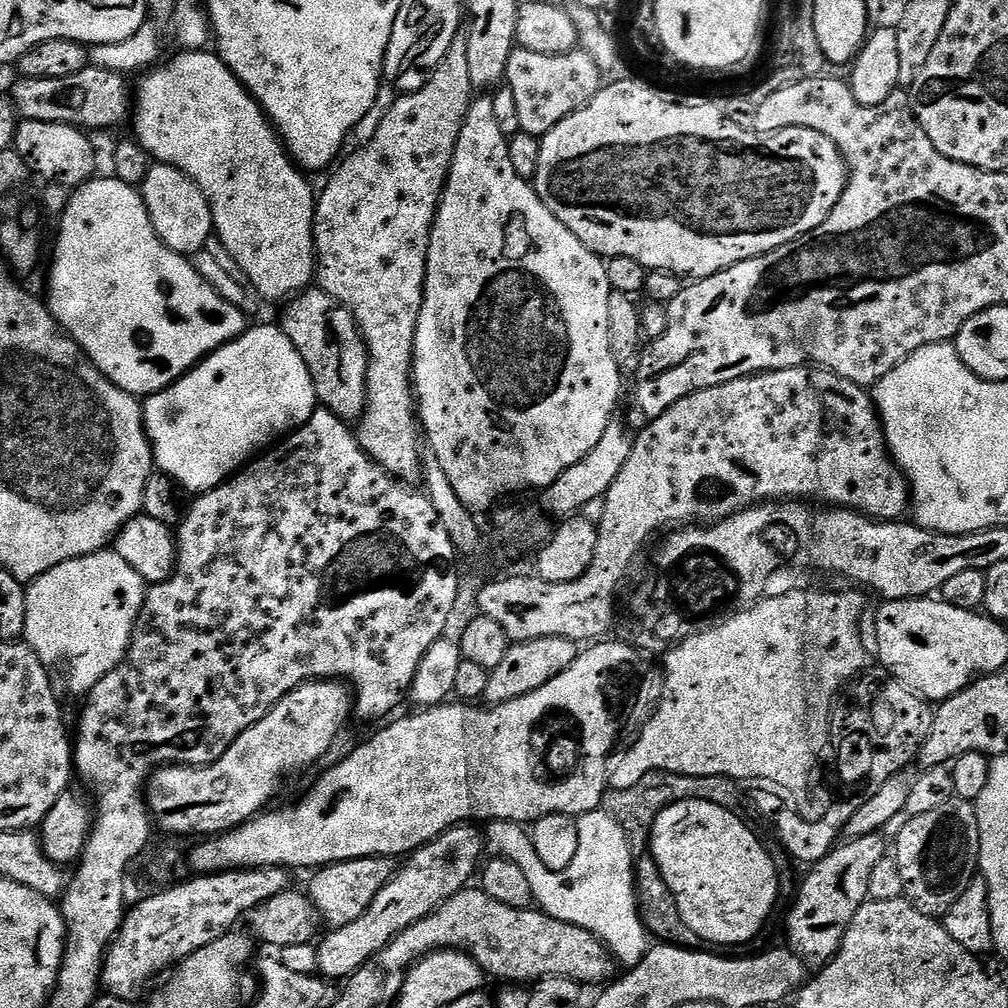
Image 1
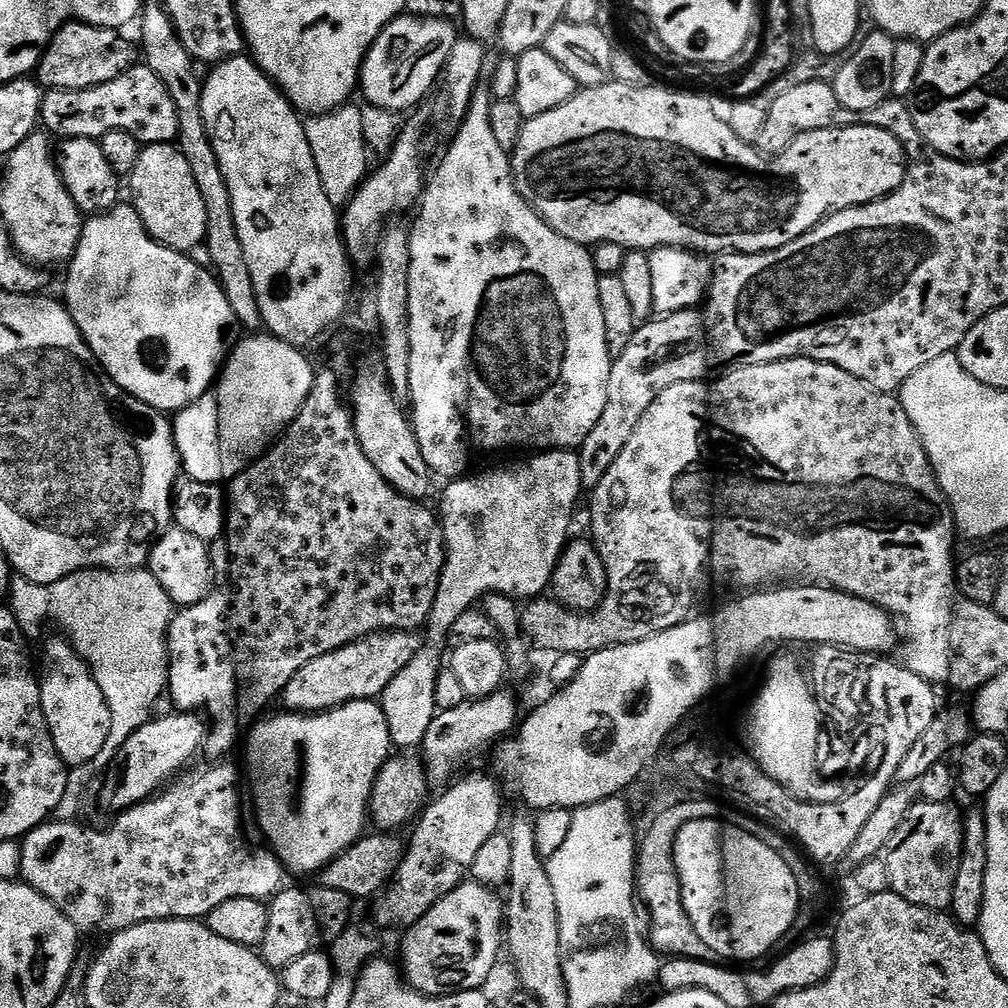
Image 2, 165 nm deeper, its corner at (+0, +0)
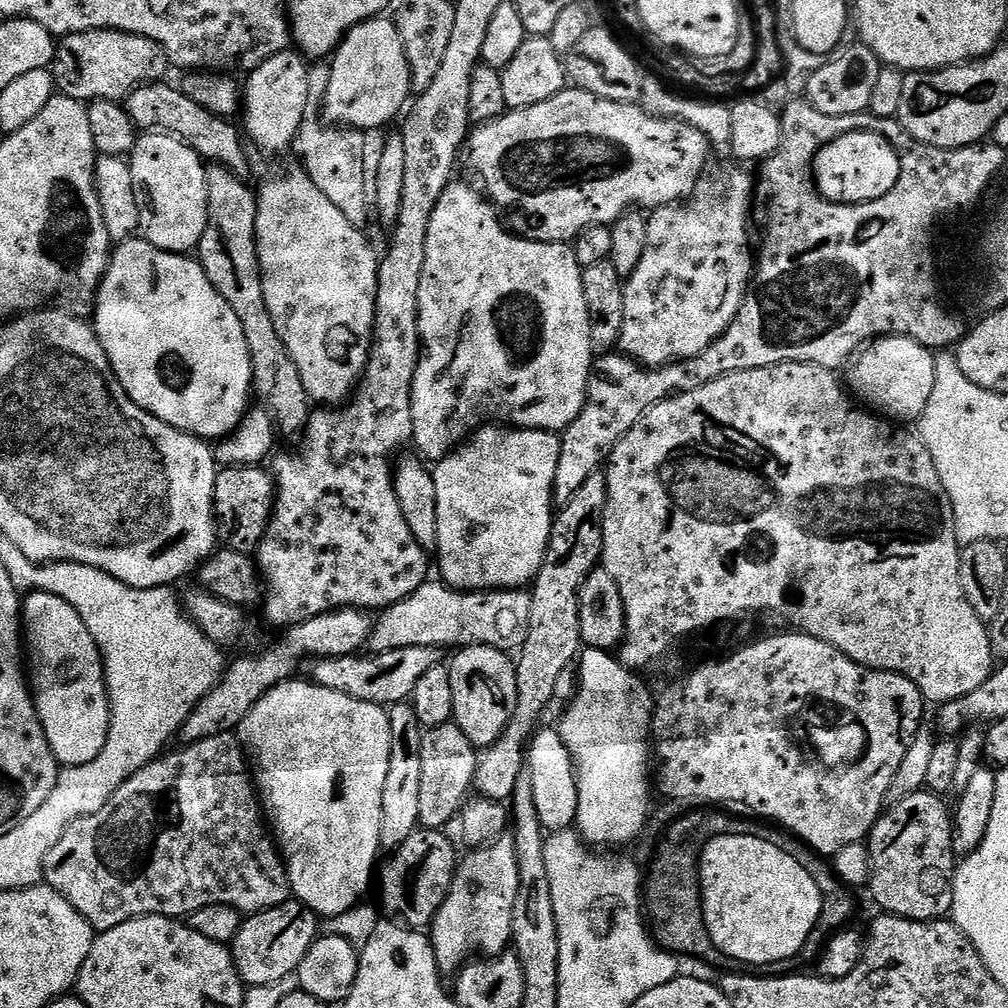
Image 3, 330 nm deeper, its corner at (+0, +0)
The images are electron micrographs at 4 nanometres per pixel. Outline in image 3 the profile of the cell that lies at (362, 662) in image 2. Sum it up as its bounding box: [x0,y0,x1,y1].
[367,582,531,654]

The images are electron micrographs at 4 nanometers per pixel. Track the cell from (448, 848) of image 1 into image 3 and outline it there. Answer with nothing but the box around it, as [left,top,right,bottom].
[475,471,608,802]

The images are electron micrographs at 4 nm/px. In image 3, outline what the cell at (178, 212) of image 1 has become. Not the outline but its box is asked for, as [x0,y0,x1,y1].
[130,131,208,254]

